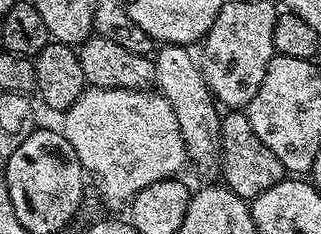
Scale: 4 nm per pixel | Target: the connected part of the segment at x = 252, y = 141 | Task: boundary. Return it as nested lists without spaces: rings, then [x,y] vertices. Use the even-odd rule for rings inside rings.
[[[230,110],[221,117],[216,160],[217,163],[222,163],[221,183],[247,202],[264,194],[264,190],[272,190],[272,186],[288,176],[280,158],[276,158],[276,154],[272,154],[272,150],[268,150],[268,146],[260,142],[256,130],[252,130],[249,115],[242,110]]]

